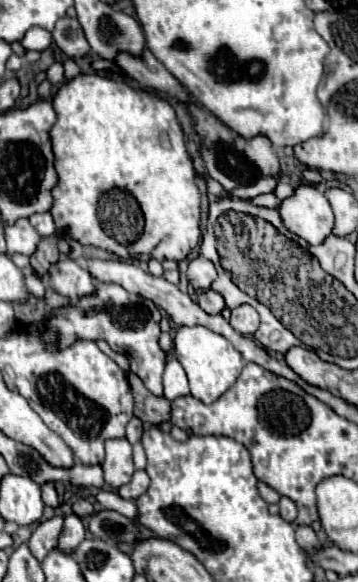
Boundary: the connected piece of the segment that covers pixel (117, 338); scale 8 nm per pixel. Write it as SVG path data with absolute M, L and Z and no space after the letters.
M98 281L96 291L90 297L78 299L74 307L60 309L46 325L60 335L60 339L54 345L56 349L72 345L76 339L88 339L88 341L104 339L114 351L118 353L124 351L130 357L132 371L144 381L150 393L162 397L162 373L166 367L166 351L162 351L158 345L160 311L150 299L146 299L146 311L144 311L144 297L128 293L116 283Z

